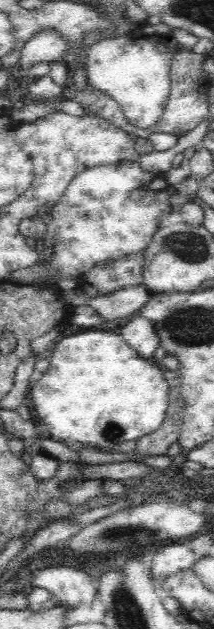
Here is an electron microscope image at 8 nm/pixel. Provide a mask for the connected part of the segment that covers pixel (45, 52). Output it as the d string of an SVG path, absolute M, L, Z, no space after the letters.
M43 30L21 49L17 72L25 76L35 64L63 61L67 57L66 40L52 30Z

